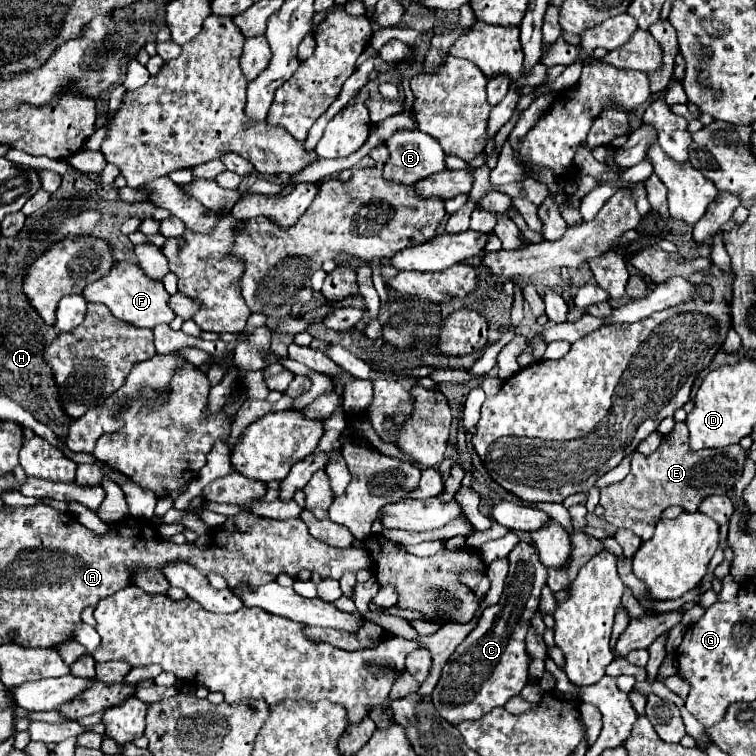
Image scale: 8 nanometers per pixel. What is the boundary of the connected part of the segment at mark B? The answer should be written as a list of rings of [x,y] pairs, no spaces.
[[[396,131],[390,139],[384,141],[390,157],[384,165],[384,177],[390,181],[402,181],[404,185],[414,185],[432,173],[444,171],[442,147],[430,135],[414,131]]]

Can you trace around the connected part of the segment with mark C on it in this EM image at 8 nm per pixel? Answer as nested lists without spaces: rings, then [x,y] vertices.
[[[518,543],[508,555],[510,571],[500,601],[484,609],[476,629],[456,647],[442,669],[430,701],[442,719],[452,725],[480,719],[488,711],[502,707],[510,697],[518,695],[528,683],[528,659],[524,649],[526,629],[540,605],[540,591],[546,585],[546,567],[538,559],[538,551],[530,543]]]

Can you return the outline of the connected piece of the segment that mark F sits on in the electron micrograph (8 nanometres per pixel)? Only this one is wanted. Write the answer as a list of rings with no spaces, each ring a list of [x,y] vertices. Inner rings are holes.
[[[126,261],[114,263],[110,273],[106,277],[98,279],[96,283],[90,283],[82,295],[90,303],[106,305],[114,313],[114,317],[118,317],[130,325],[136,325],[136,327],[152,329],[160,323],[170,323],[174,319],[174,313],[168,307],[170,295],[166,293],[164,285],[160,281],[150,281],[142,273],[142,269],[138,269],[138,265],[134,265],[134,263],[126,263]]]

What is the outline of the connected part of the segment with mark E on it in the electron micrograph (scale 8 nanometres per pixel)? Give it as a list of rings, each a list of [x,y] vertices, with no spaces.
[[[676,423],[670,435],[664,435],[662,445],[652,455],[632,455],[632,467],[624,481],[600,491],[600,505],[606,509],[604,519],[614,527],[626,527],[642,541],[654,535],[654,527],[662,511],[670,505],[682,507],[686,513],[698,511],[698,505],[708,495],[724,495],[742,477],[746,451],[740,445],[730,445],[720,453],[704,449],[700,453],[688,447],[688,427]]]

